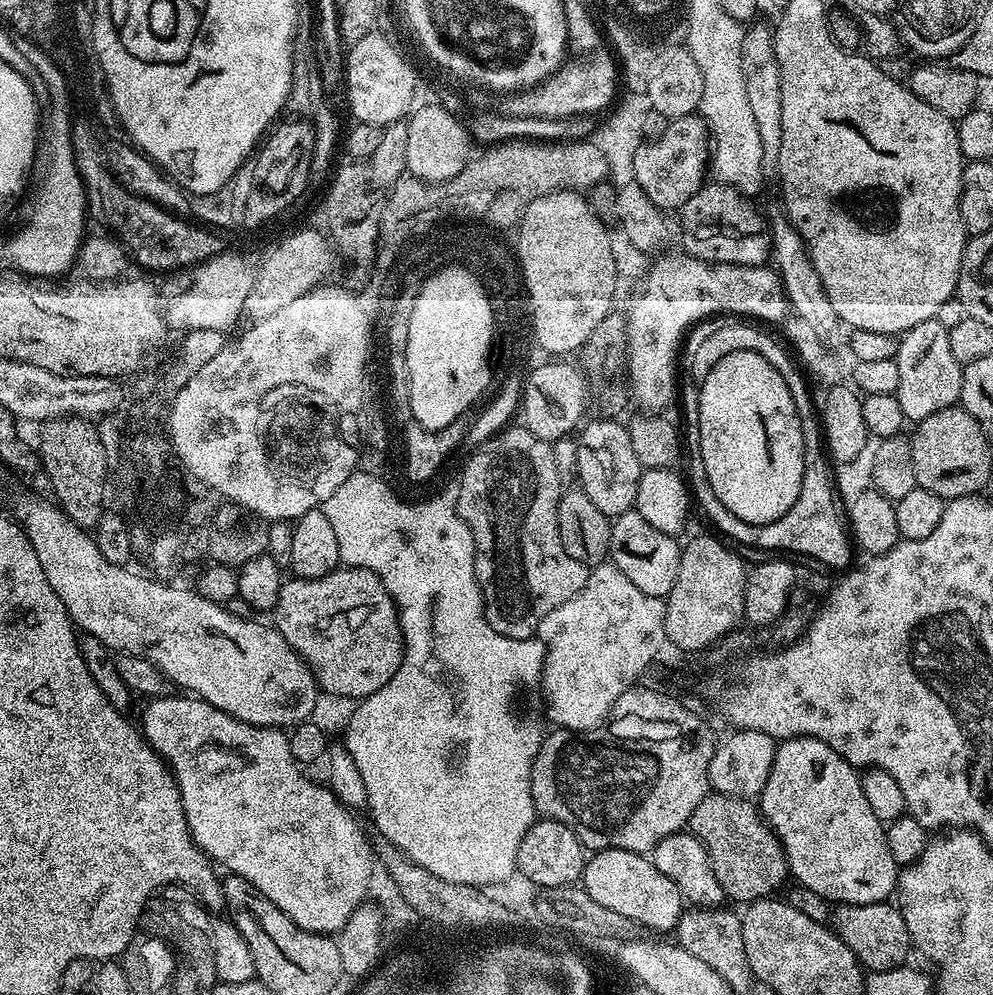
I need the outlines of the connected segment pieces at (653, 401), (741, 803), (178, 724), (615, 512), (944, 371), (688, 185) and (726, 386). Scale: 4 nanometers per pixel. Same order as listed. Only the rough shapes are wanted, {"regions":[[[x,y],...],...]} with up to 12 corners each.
{"regions":[[[660,256],[623,321],[636,392],[678,390],[676,351],[719,312],[778,325],[771,267]],[[719,794],[687,827],[729,901],[771,897],[790,880],[751,799]],[[192,694],[142,735],[188,829],[307,932],[365,903],[374,848],[288,736]],[[619,419],[579,429],[574,472],[602,514],[633,511],[642,469]],[[933,318],[899,337],[898,406],[919,422],[960,404],[964,370]],[[680,116],[641,143],[633,181],[683,209],[710,172],[710,133]],[[753,352],[699,385],[702,475],[743,523],[802,490],[801,412]]]}

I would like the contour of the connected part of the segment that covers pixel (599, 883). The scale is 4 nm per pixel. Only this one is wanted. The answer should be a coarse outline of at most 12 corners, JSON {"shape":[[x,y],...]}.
{"shape":[[591,853],[582,887],[641,929],[671,933],[678,886],[647,855]]}

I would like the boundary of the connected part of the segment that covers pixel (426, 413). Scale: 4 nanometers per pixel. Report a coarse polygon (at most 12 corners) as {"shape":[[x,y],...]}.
{"shape":[[463,270],[411,301],[412,419],[436,432],[487,390],[488,303]]}

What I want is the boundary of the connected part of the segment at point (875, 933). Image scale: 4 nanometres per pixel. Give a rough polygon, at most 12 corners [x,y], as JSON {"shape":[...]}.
{"shape":[[836,904],[830,927],[869,973],[913,951],[899,907]]}

